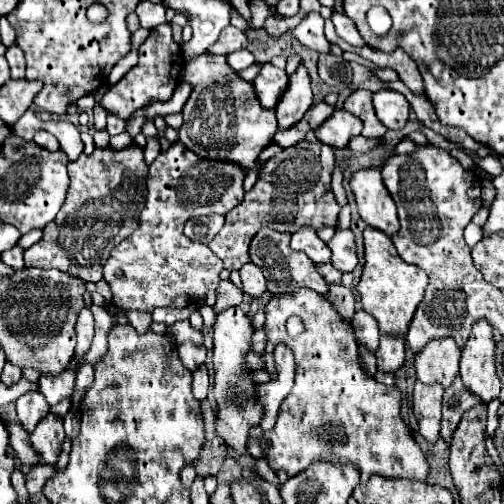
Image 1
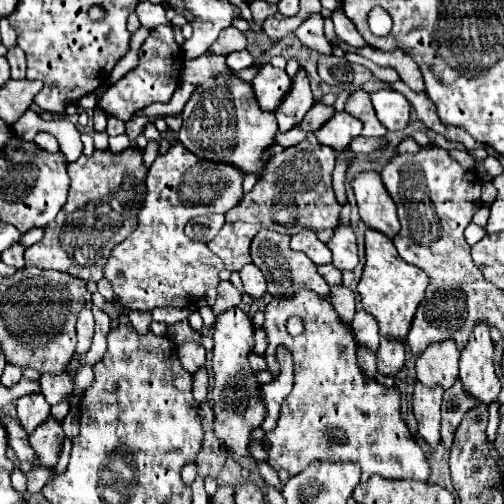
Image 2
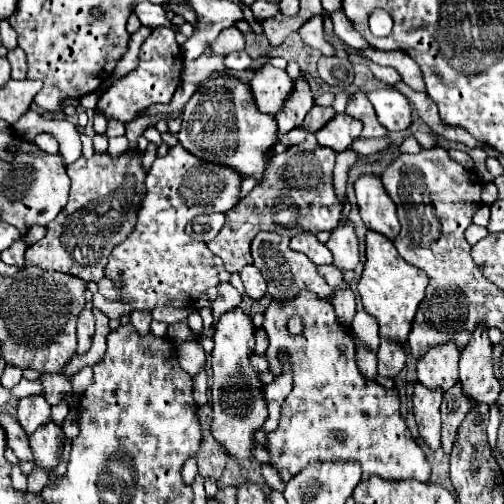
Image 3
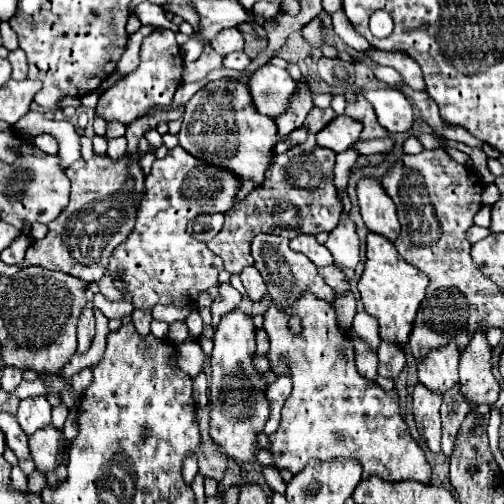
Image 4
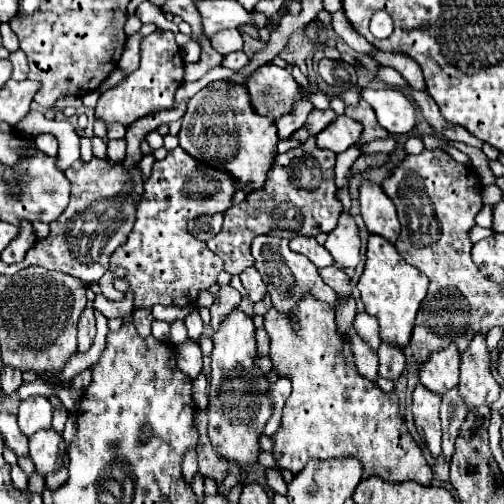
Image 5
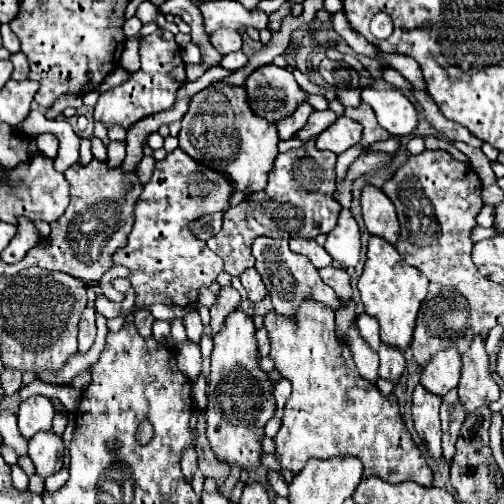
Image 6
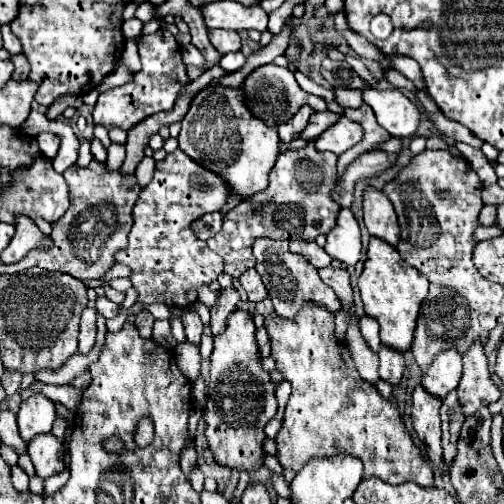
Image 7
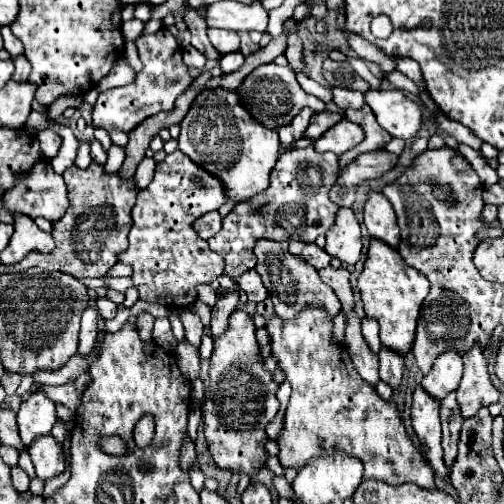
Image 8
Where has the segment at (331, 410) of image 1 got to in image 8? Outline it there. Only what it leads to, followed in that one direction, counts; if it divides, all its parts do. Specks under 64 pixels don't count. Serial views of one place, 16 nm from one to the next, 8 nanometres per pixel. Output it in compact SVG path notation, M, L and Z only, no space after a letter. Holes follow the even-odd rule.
M304 306L298 314L292 320L278 316L266 318L272 356L292 384L284 428L276 440L280 464L300 470L314 456L344 452L362 460L364 478L376 478L388 484L414 482L420 488L436 488L434 472L412 444L396 402L380 398L376 388L366 384L356 372L346 346L334 342L332 316L324 308L314 306Z

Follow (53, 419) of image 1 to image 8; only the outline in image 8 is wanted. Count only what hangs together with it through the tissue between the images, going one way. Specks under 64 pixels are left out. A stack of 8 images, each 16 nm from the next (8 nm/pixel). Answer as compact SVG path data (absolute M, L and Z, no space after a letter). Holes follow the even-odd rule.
M52 434L38 436L30 444L28 454L30 454L32 462L34 462L36 476L42 478L42 480L46 480L50 476L56 476L56 474L62 474L64 468L66 468L62 444Z

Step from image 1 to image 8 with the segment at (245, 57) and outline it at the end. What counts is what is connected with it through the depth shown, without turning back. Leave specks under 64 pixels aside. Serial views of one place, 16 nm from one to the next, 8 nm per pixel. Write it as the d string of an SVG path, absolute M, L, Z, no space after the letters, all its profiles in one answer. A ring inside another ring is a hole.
M232 52L232 54L224 54L218 64L220 64L222 72L234 72L244 64L244 60L246 58L242 56L242 52Z

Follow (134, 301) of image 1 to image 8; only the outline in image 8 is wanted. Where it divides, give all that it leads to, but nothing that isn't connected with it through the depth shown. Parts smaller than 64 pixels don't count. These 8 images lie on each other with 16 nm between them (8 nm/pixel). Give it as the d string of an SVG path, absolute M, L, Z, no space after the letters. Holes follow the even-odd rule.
M176 150L168 154L162 162L156 164L156 172L152 182L140 192L134 208L132 208L132 230L128 234L130 246L118 254L118 262L132 266L132 282L138 290L138 300L144 302L158 302L174 308L188 308L188 304L196 302L196 286L210 284L218 278L224 270L222 256L210 249L207 241L202 240L197 232L192 229L192 222L206 212L220 210L226 204L226 186L224 182L206 172L202 166L192 162L184 152Z

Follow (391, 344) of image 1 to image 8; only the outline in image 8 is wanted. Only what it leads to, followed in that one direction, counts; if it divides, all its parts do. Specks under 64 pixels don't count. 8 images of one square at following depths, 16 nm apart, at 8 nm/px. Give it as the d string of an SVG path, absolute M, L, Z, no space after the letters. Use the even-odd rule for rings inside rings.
M382 346L378 356L380 356L380 380L388 382L392 388L398 388L404 374L404 356L394 350L388 350L386 346Z

